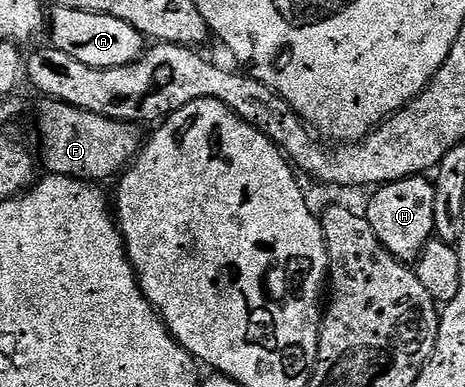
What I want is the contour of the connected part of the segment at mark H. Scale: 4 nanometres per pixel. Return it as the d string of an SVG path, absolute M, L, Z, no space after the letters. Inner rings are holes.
M427 175L411 176L398 182L379 185L368 200L366 215L370 226L374 226L374 234L378 234L378 242L382 242L382 246L386 246L386 250L390 250L390 254L394 254L394 258L403 264L415 265L422 250L435 237L435 189L435 183Z

